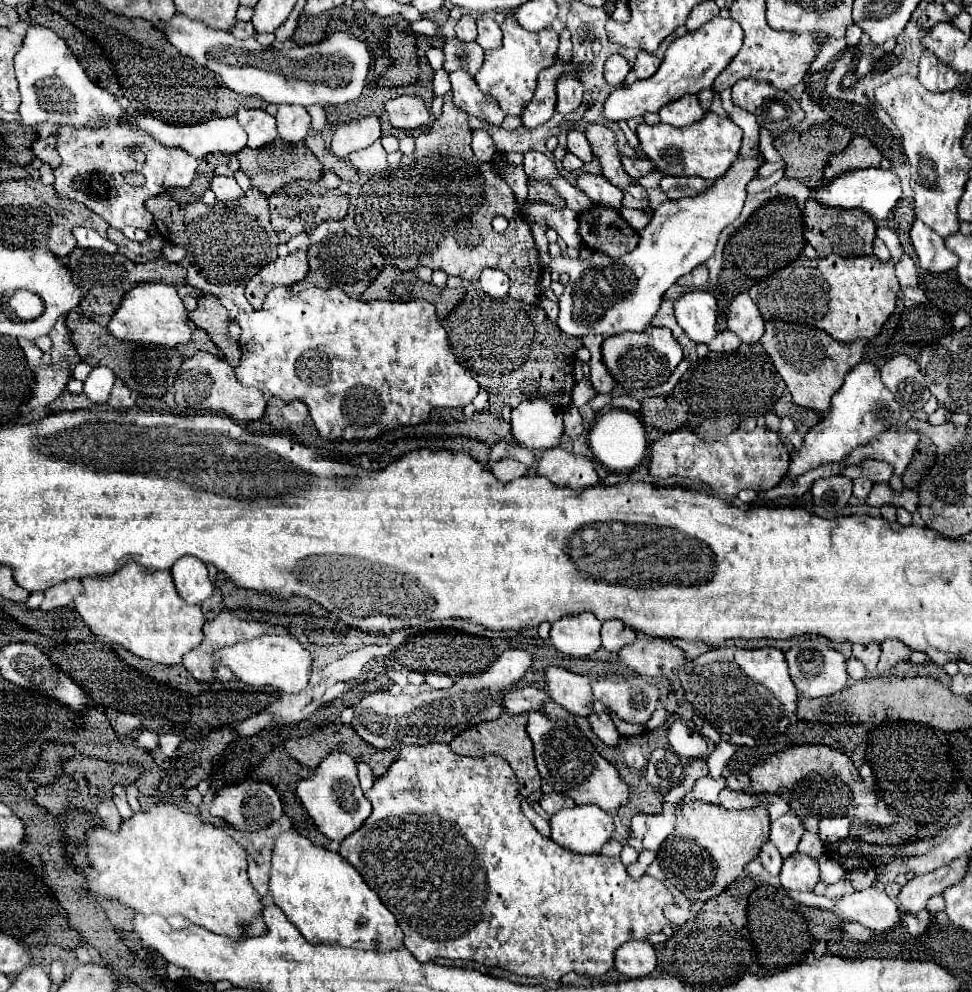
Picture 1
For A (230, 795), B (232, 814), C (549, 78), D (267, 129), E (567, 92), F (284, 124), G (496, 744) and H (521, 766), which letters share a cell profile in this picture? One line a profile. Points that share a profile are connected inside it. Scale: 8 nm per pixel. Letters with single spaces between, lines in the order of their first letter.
A B
C
D
E
F
G H

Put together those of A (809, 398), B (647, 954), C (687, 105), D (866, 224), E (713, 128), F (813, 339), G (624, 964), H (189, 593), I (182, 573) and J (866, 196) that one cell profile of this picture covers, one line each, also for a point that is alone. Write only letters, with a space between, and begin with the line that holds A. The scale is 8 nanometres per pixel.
A F
B G
C
D
E
H I
J

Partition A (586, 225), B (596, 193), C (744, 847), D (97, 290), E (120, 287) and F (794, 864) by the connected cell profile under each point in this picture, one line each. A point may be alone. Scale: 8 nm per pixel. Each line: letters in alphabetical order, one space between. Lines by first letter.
A
B
C
D E
F

